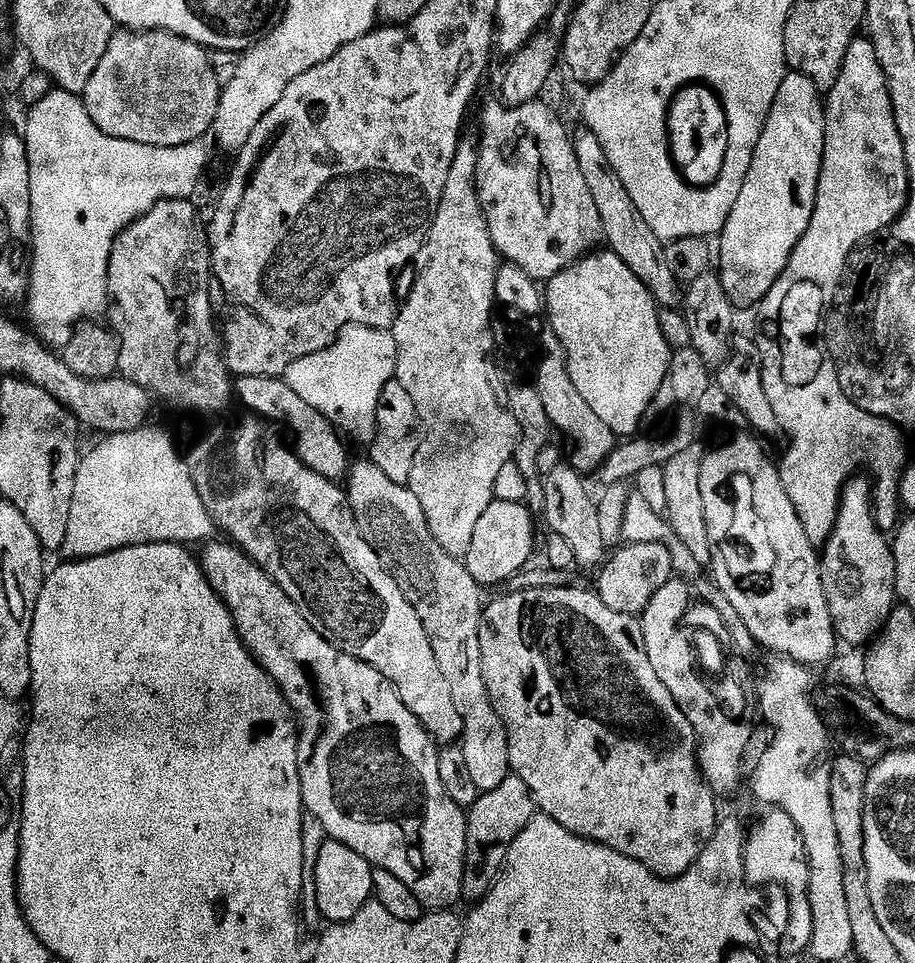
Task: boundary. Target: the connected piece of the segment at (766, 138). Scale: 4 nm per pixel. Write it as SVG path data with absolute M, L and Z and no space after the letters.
M789 71L766 118L749 173L738 194L738 202L734 202L734 210L730 210L730 218L718 237L718 275L730 302L737 309L755 309L763 302L786 270L795 247L810 226L823 164L824 111L825 101L815 82L802 74Z

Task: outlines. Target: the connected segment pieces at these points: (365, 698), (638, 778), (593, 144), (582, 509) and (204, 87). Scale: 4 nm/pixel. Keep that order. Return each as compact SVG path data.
M208 542L203 545L204 553L199 553L198 556L200 566L212 589L224 599L224 605L230 610L230 614L234 618L234 626L238 630L242 642L248 648L248 652L263 666L264 672L272 676L272 680L280 687L280 692L286 698L286 702L292 707L292 713L296 715L300 734L298 766L302 782L302 798L307 815L318 818L318 822L322 822L325 833L331 839L350 846L350 850L354 850L357 854L362 854L362 858L366 858L372 863L373 869L390 870L390 874L394 874L401 882L406 882L406 886L410 886L410 890L414 890L418 902L422 902L422 906L426 910L455 909L457 907L455 904L461 903L464 895L464 859L468 853L468 818L465 809L459 808L454 802L454 798L450 798L450 794L446 794L446 786L442 786L442 778L438 774L440 754L436 741L424 729L424 723L418 718L414 718L414 714L410 714L410 710L406 710L402 698L396 693L396 687L385 676L378 674L378 670L374 670L366 662L345 652L339 652L328 639L322 634L318 634L318 630L314 630L314 626L310 626L310 622L300 612L300 607L235 544L231 542L216 543Z
M571 586L556 589L527 589L524 592L508 592L501 600L496 600L484 609L480 623L480 641L482 642L482 678L490 694L490 702L508 731L508 766L509 769L530 790L536 807L543 815L550 817L558 826L568 832L618 850L626 858L642 862L656 876L675 878L684 876L694 866L704 847L714 834L718 823L716 816L717 793L704 782L698 759L698 741L694 726L679 708L678 703L666 685L658 678L646 652L643 626L635 615L627 616L610 610L595 591L587 592L584 588Z
M584 126L580 133L572 136L572 145L578 166L586 178L586 186L590 186L590 194L594 197L594 206L598 206L598 218L602 218L603 239L606 244L608 240L607 247L615 256L622 258L630 270L634 270L634 278L638 278L638 282L650 290L661 309L679 309L682 304L682 285L674 278L666 262L665 241L659 240L654 230L650 230L650 225L642 219L642 214L638 214L638 206L634 206L626 186L622 186L622 178L618 178L618 174L614 174L614 166L610 166L610 158L606 158L602 142L598 142L592 131Z
M568 462L550 469L549 472L547 470L543 477L545 506L542 518L552 527L554 535L564 539L565 546L572 551L573 558L582 567L596 570L605 563L606 545L602 540L601 524L598 522L597 501L588 493L584 480L585 477Z
M116 30L109 49L86 82L82 95L94 126L110 138L126 138L126 142L142 142L142 146L186 146L205 139L212 132L218 114L222 79L212 65L209 49L176 36L172 32L134 32Z

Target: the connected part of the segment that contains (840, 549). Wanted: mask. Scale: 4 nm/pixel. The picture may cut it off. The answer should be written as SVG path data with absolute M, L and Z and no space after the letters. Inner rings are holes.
M853 478L840 491L840 509L838 518L831 525L832 533L828 536L824 548L822 544L822 559L820 573L822 586L826 594L826 602L830 606L830 618L837 637L848 644L864 644L876 639L890 618L893 608L897 607L896 594L896 563L889 537L880 531L876 525L874 511L874 488L867 479Z

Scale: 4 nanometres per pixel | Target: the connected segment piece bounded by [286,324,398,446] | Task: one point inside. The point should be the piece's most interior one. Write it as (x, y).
(344, 382)

